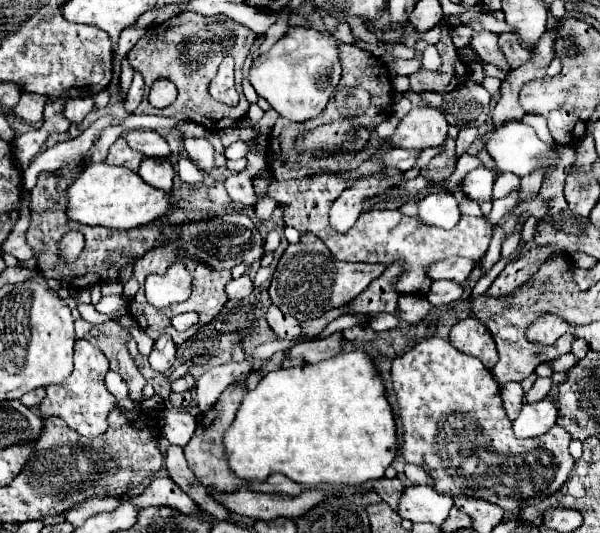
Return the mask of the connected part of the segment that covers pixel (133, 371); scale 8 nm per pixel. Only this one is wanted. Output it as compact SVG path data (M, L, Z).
M78 318L74 322L76 326L76 338L86 338L88 342L92 342L98 350L104 352L104 356L110 360L110 368L120 372L120 376L124 378L124 382L130 388L130 400L140 402L142 400L142 386L146 384L144 376L140 374L140 370L136 368L134 360L130 358L130 352L126 348L126 340L130 338L128 330L122 328L116 322L104 322L98 326L100 334L92 336L90 334L90 324L84 322L82 318Z

